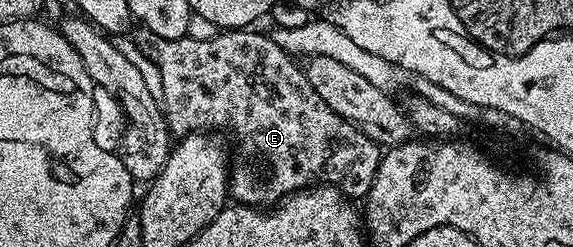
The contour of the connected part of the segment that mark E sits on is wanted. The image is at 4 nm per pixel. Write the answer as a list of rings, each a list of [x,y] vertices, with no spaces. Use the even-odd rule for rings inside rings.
[[[138,28],[133,31],[132,41],[138,46],[140,52],[148,60],[152,60],[160,70],[163,85],[163,94],[160,100],[166,116],[166,127],[170,129],[171,135],[185,136],[195,132],[230,134],[231,140],[234,141],[235,150],[232,150],[232,161],[228,166],[230,172],[229,197],[235,203],[255,208],[270,208],[281,202],[283,198],[295,194],[298,190],[305,190],[319,184],[335,186],[337,190],[341,190],[351,200],[362,200],[369,194],[372,184],[376,180],[376,172],[379,162],[382,161],[383,151],[378,143],[368,136],[364,136],[364,132],[360,132],[354,123],[344,120],[344,116],[332,112],[332,108],[328,108],[328,104],[324,104],[324,100],[320,100],[316,88],[312,88],[312,84],[308,84],[305,69],[301,65],[297,66],[294,63],[297,61],[287,54],[284,48],[280,48],[280,44],[276,44],[269,33],[261,34],[258,28],[226,28],[215,33],[213,38],[191,38],[187,36],[176,40],[164,40],[152,32]]]

